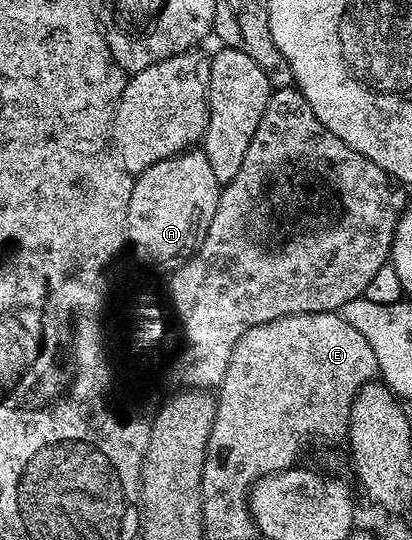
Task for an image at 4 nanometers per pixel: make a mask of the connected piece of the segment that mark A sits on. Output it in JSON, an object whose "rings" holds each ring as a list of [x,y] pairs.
{"rings":[[[204,149],[181,151],[138,174],[131,189],[131,201],[127,205],[127,239],[132,250],[134,247],[143,258],[153,263],[176,264],[188,259],[201,246],[203,237],[207,237],[207,229],[211,229],[222,186],[222,183],[215,181],[215,172],[211,170],[211,161],[207,161]]]}

